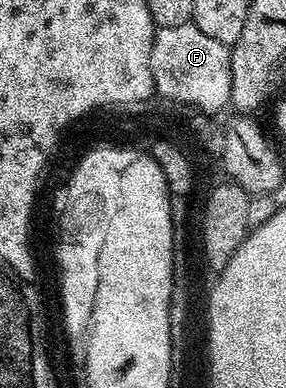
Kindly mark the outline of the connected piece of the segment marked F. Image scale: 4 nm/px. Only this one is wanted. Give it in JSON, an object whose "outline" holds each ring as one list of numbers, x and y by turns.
{"outline":[[193,25,158,29,152,43,152,73,154,88,159,98,167,97,180,105,218,115,231,104,232,63,231,46,204,35]]}

